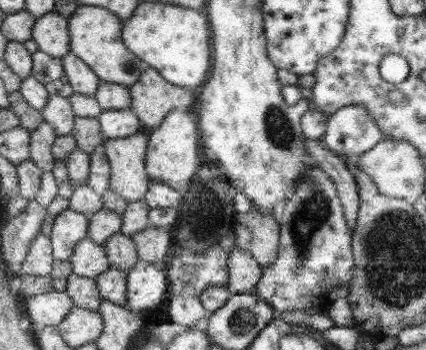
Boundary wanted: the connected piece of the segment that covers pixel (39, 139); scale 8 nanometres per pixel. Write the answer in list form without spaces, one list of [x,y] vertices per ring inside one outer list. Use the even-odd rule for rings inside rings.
[[[42,120],[35,130],[31,130],[29,160],[43,172],[51,172],[54,169],[56,160],[52,154],[52,144],[56,136],[54,128],[45,120]]]

